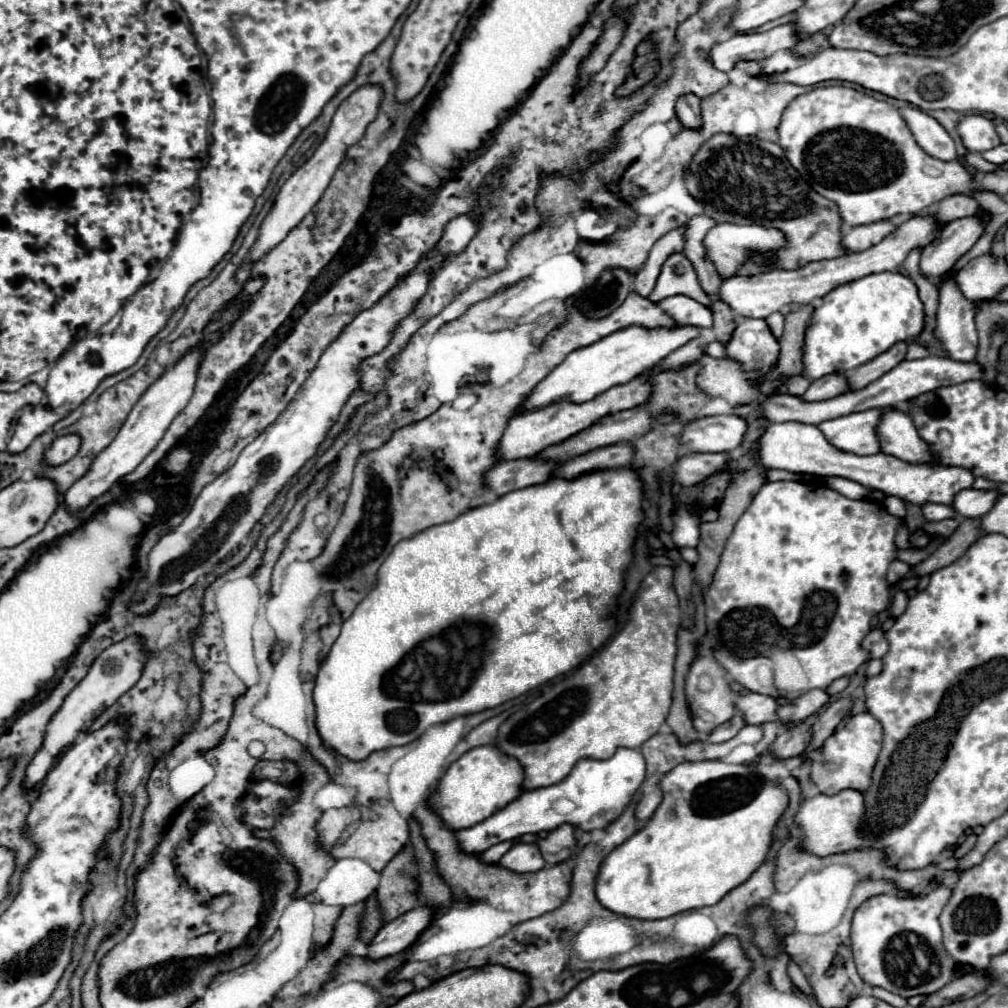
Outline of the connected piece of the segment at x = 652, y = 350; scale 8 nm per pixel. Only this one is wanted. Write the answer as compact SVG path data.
M629 325L621 331L615 331L589 347L569 353L567 359L559 367L555 367L533 389L533 393L523 403L523 409L537 409L537 407L545 407L549 403L557 403L563 399L573 401L573 403L589 401L595 395L607 391L609 387L627 383L633 377L637 377L639 373L643 373L645 369L651 369L663 357L667 357L671 351L675 351L681 345L685 345L687 341L695 339L699 335L699 331L701 329L697 329L695 325L677 325L673 329L667 329L667 327L645 329L643 325Z

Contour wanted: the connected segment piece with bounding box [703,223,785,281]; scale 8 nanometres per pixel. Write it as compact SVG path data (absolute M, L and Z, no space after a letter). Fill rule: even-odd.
M717 223L703 241L709 261L715 265L717 275L725 281L725 277L733 277L737 269L753 257L753 253L765 253L765 249L781 249L785 245L785 233L781 229L765 229L763 225L737 225L737 223Z

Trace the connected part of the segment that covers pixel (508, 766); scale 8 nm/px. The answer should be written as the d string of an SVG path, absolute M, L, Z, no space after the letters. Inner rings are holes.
M481 745L467 751L447 769L437 793L431 797L433 807L443 817L449 829L469 829L485 817L501 811L513 797L521 797L521 765L513 757L505 757L495 745Z

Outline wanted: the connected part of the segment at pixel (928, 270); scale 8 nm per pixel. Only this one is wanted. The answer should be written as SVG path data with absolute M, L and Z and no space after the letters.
M983 211L945 225L939 239L921 251L921 273L927 279L939 279L951 271L957 259L979 241L991 219L993 213Z

